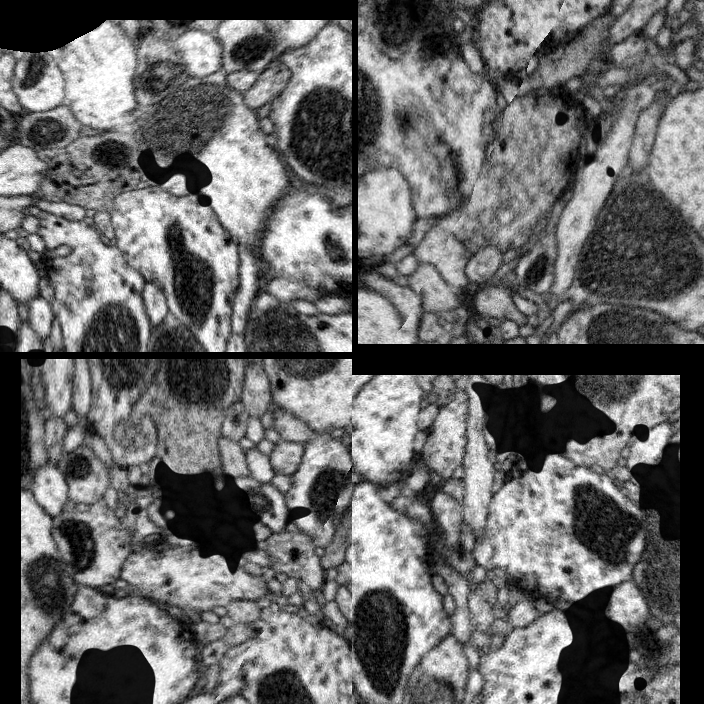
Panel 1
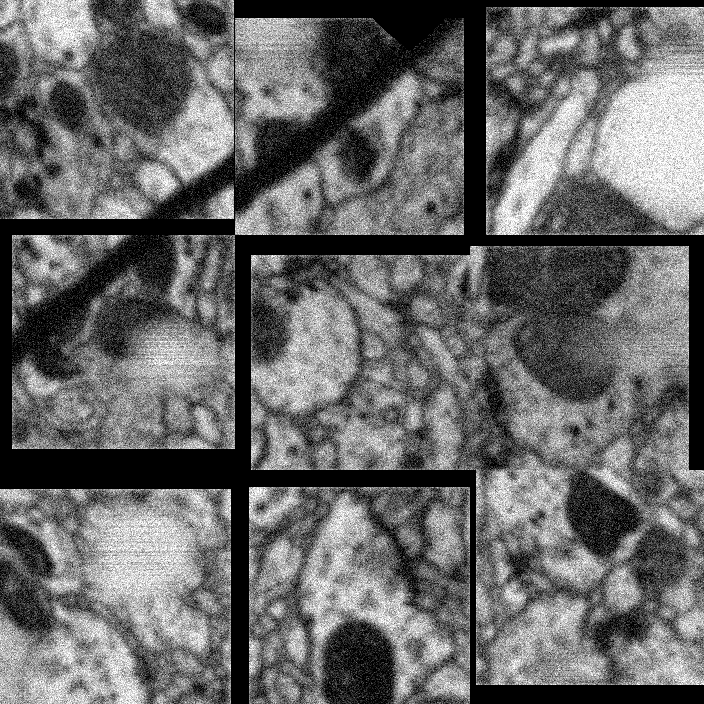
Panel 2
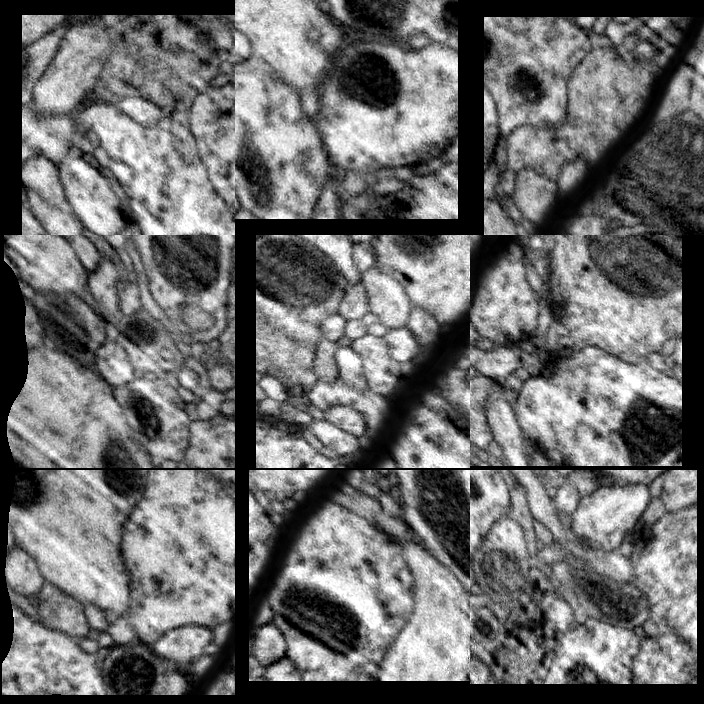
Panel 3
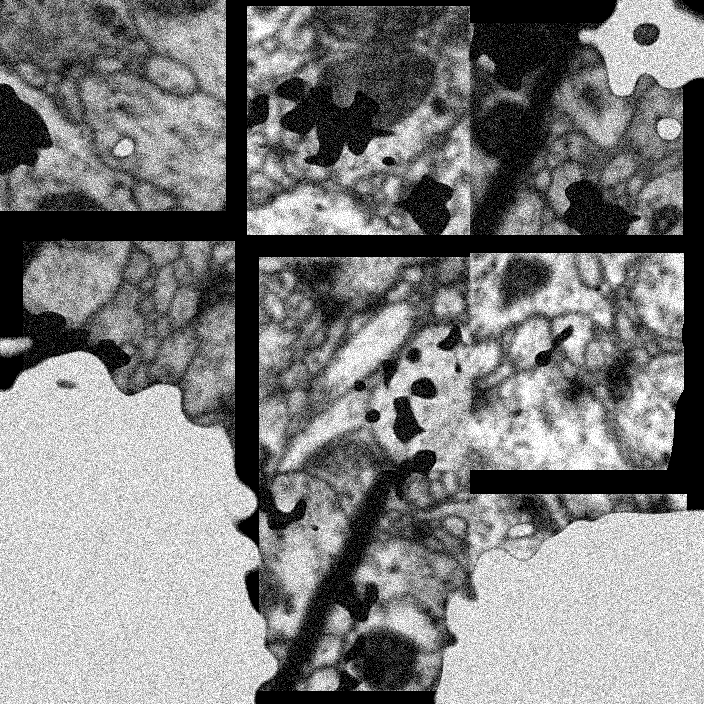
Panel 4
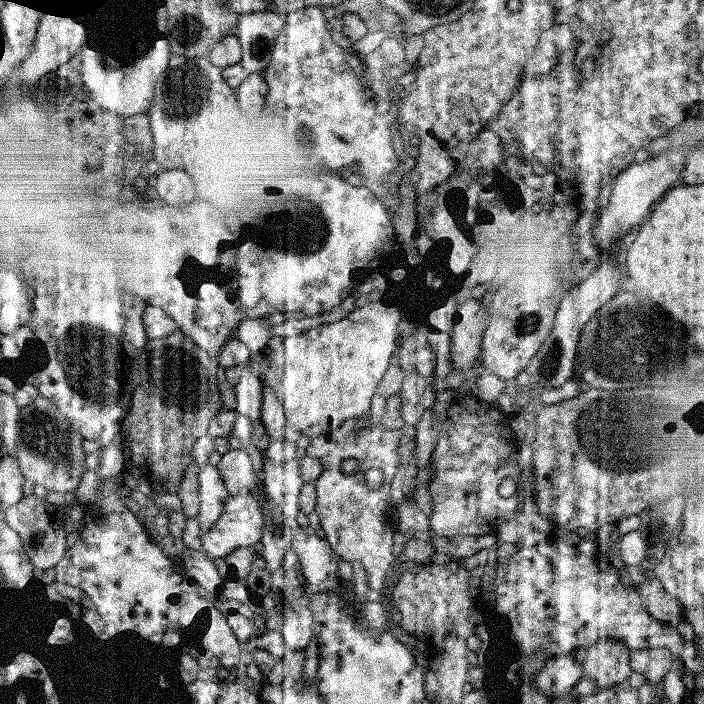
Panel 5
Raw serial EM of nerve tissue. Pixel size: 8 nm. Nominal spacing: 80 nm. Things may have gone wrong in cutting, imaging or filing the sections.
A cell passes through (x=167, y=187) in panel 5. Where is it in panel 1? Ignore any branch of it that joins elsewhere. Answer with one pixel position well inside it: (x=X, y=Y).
(x=179, y=182)

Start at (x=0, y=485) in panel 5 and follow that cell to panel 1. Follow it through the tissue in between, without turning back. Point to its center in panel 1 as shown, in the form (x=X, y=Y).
(x=48, y=485)

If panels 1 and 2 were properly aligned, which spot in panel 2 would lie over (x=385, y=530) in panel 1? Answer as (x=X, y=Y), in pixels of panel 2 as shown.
(x=371, y=549)

